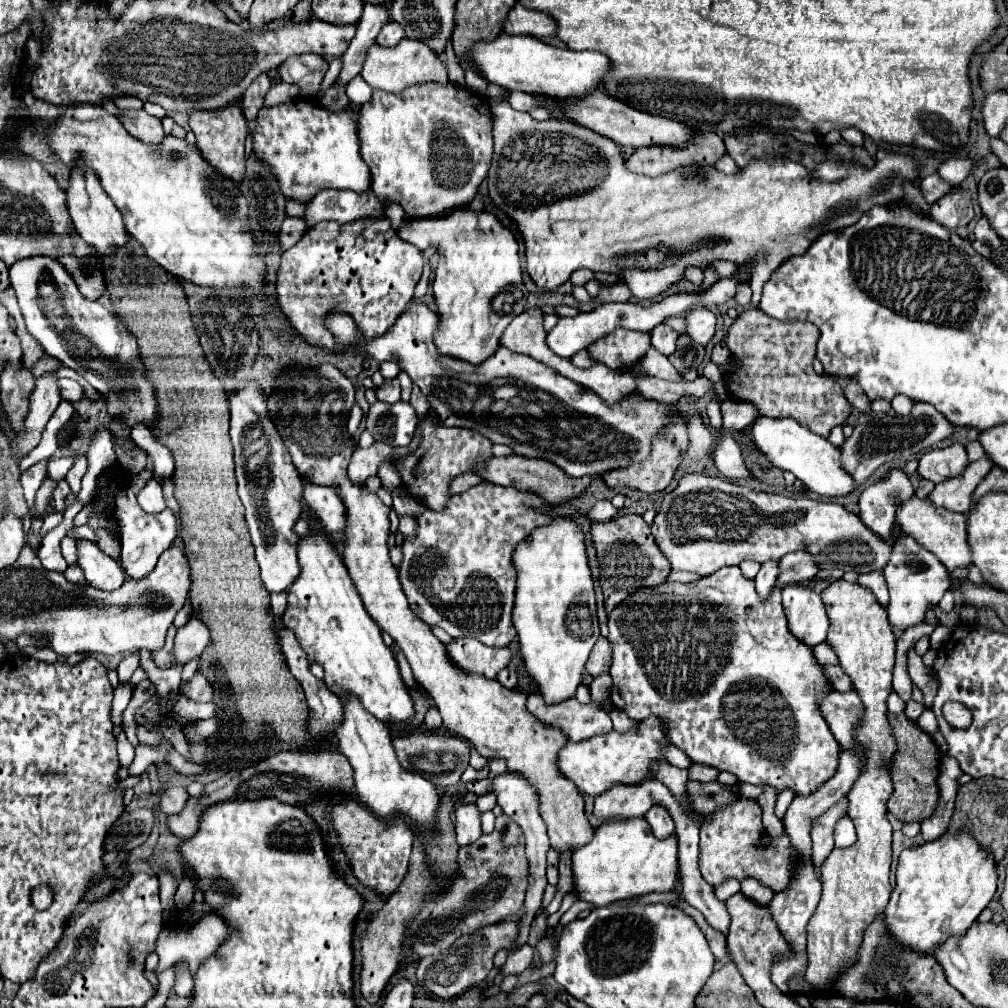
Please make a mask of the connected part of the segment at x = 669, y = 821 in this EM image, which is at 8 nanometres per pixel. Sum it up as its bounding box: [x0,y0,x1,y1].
[645,806,675,840]

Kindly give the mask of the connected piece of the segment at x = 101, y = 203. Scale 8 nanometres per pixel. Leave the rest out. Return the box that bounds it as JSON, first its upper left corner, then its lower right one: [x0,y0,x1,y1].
[67,168,127,256]

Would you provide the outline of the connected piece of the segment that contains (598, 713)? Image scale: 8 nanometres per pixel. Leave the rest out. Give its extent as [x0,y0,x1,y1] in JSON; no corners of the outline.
[527,696,611,742]

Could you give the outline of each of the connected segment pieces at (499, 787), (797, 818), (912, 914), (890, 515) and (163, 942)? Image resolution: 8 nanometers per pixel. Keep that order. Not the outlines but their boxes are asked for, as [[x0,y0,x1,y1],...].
[[493,774,551,952],[785,750,861,854],[885,832,997,954],[859,470,913,540],[155,914,229,972]]

